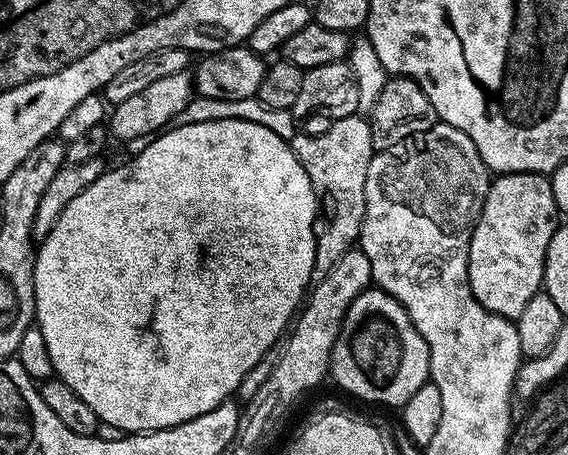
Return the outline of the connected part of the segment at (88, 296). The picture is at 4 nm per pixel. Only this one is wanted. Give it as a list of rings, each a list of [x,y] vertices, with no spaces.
[[[215,119],[214,121],[182,125],[181,127],[169,126],[152,137],[146,149],[131,156],[127,161],[129,163],[124,163],[121,167],[114,168],[113,171],[112,168],[105,170],[104,174],[98,177],[98,181],[94,181],[94,185],[86,185],[86,189],[82,189],[82,193],[78,193],[78,197],[74,197],[74,201],[70,201],[70,205],[66,205],[66,209],[62,209],[54,229],[50,229],[50,233],[39,244],[34,255],[34,268],[32,270],[34,293],[36,294],[35,322],[40,328],[42,337],[46,337],[46,349],[50,349],[53,372],[66,385],[70,385],[70,389],[74,389],[74,393],[78,393],[78,397],[82,397],[82,401],[86,401],[86,405],[90,405],[90,409],[94,409],[97,420],[107,421],[111,427],[121,429],[173,427],[174,425],[182,425],[187,419],[202,417],[204,411],[214,409],[219,403],[229,402],[230,397],[235,396],[242,377],[246,377],[246,373],[252,368],[252,364],[267,356],[269,354],[268,347],[275,345],[276,338],[278,338],[278,343],[281,336],[285,334],[284,323],[291,324],[293,322],[294,310],[292,311],[292,307],[299,308],[301,306],[314,269],[314,253],[316,252],[316,236],[318,234],[318,196],[312,187],[312,182],[308,179],[306,169],[293,153],[291,142],[285,136],[274,133],[274,129],[266,129],[266,125],[245,119]]]

